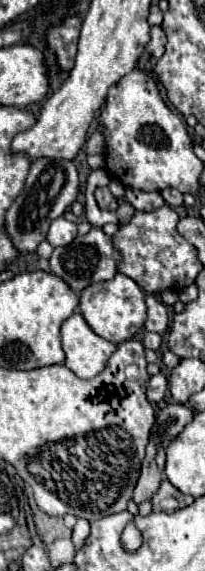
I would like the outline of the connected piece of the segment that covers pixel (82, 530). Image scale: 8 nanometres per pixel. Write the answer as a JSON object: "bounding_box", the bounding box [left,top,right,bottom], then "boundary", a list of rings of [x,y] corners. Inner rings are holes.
{"bounding_box":[71,518,91,550],"boundary":[[[79,518],[75,528],[73,528],[73,538],[71,538],[73,544],[75,544],[75,550],[81,550],[85,546],[85,542],[89,538],[89,530],[91,530],[89,522],[85,518]]]}

